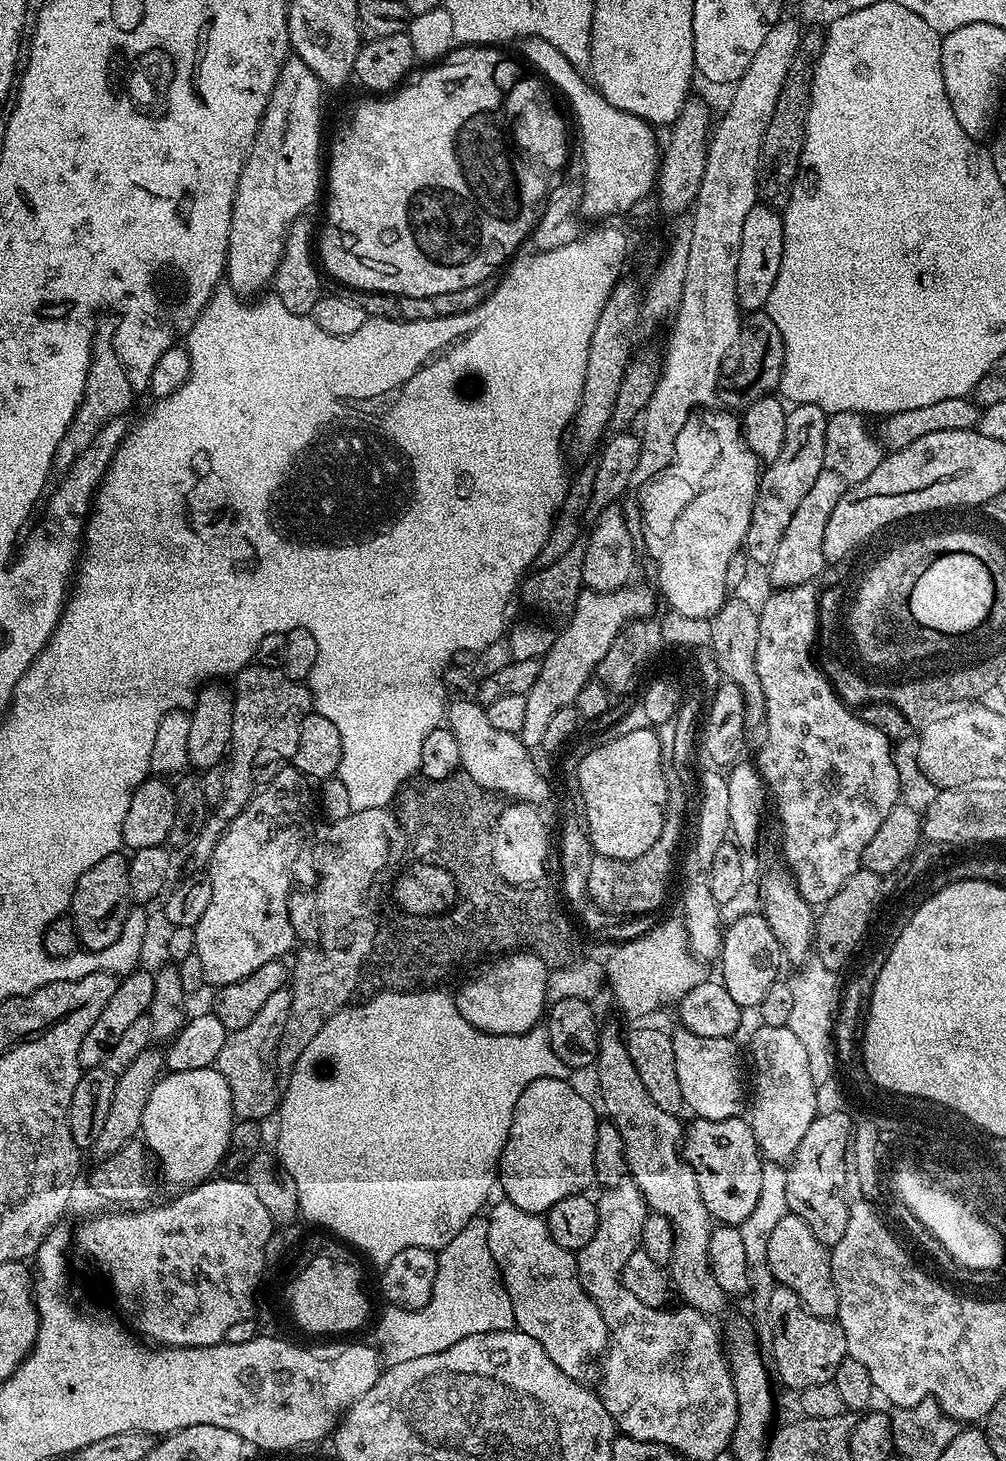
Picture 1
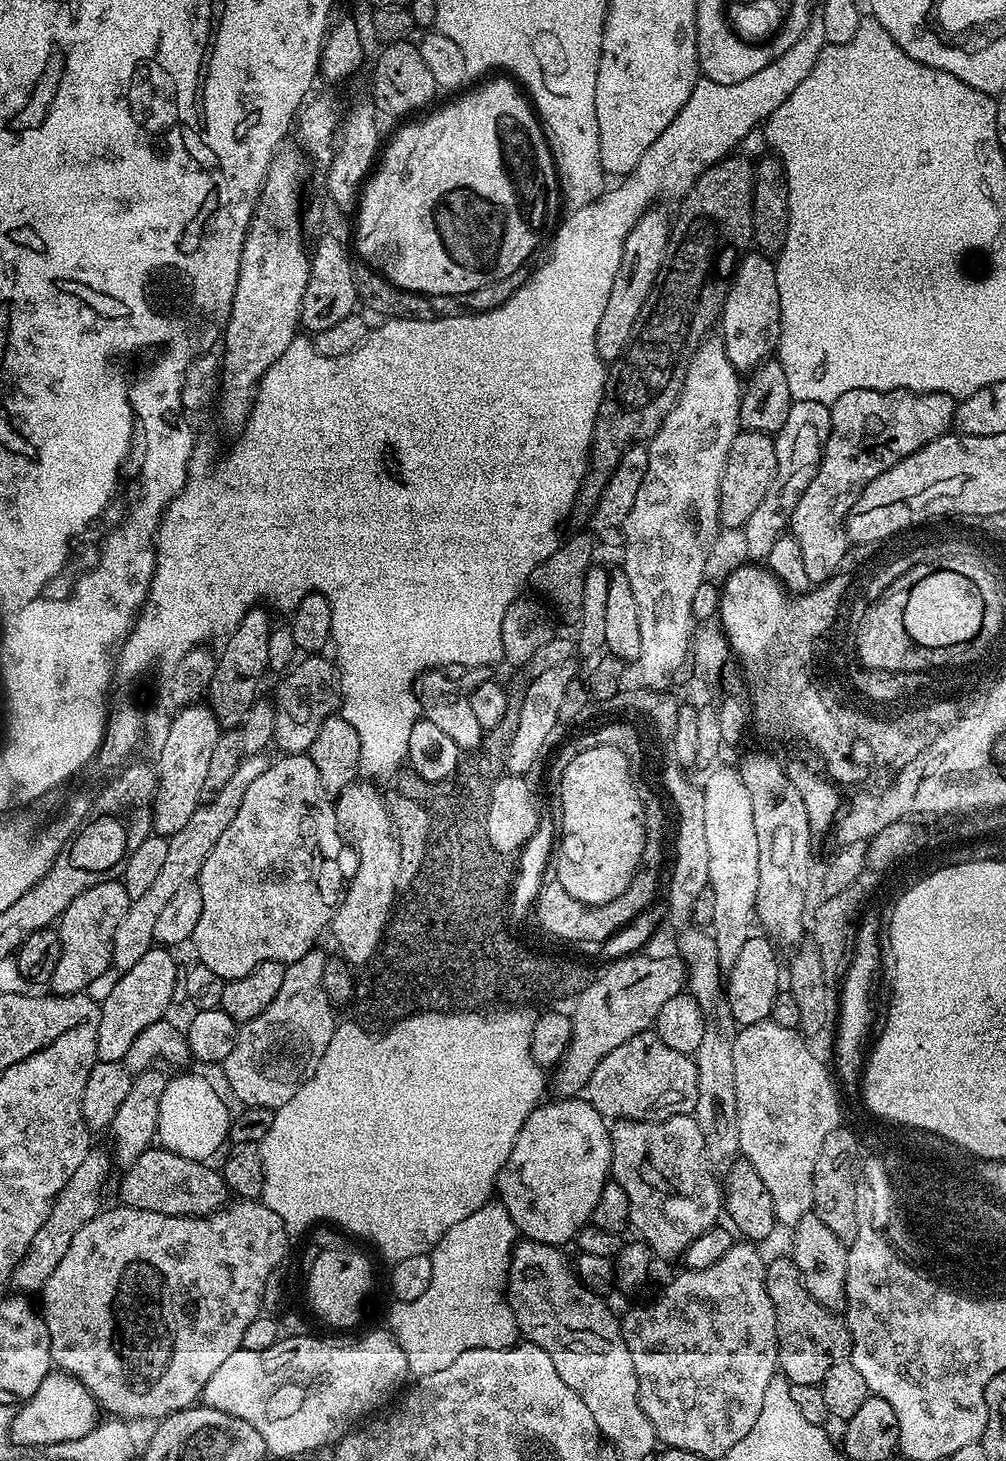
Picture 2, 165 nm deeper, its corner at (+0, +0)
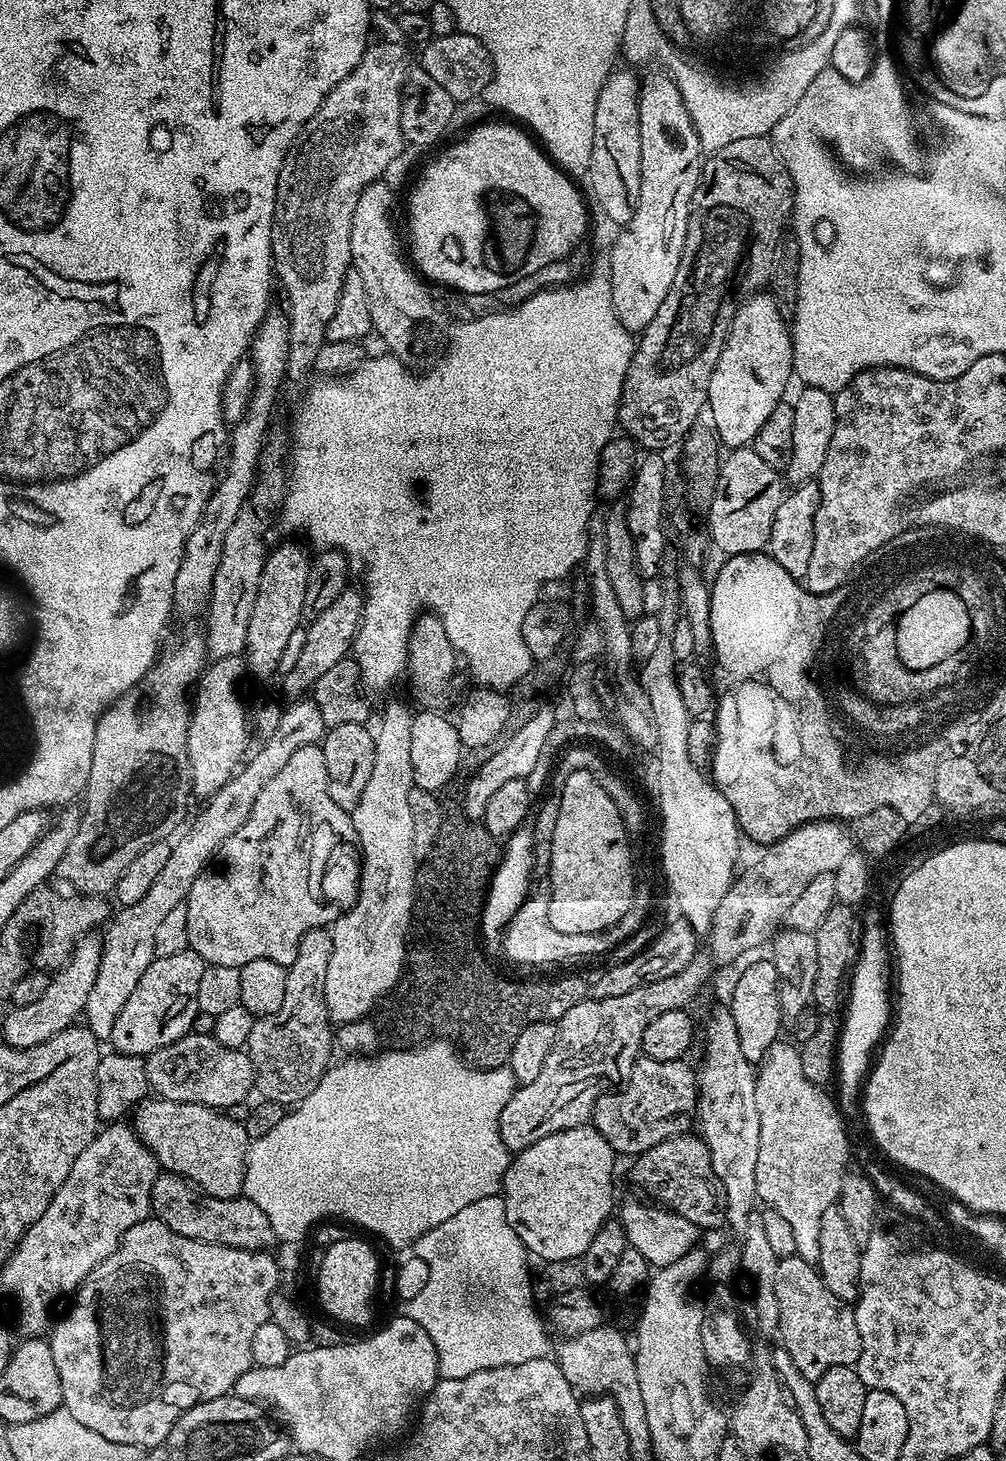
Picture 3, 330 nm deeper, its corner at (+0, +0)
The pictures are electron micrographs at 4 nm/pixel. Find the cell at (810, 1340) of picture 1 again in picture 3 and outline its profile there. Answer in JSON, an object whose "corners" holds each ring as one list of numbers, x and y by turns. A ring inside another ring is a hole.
{"corners":[[791,1256,785,1260,776,1261,774,1270,774,1290,778,1298,778,1318,780,1326,778,1337,788,1351,787,1359,794,1366,798,1366,802,1374,812,1381,818,1381,826,1370,834,1366,852,1366,860,1356,862,1338,858,1338,858,1322,853,1305,847,1300,839,1300,826,1286,821,1278,816,1264,806,1262,800,1256]]}

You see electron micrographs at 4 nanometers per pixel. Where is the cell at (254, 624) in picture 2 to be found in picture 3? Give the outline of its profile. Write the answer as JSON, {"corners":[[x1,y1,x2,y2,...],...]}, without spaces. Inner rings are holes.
{"corners":[[288,540,285,544,273,547,264,557,262,578,258,578,258,598,254,598,254,610,250,610,250,626,246,626,246,668,258,679,275,677,279,670,282,650,289,641,290,634,302,626,305,619,306,582,310,582,312,556,303,543,295,544]]}

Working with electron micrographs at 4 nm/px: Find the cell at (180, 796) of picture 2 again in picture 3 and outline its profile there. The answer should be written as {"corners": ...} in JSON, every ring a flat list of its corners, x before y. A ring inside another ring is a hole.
{"corners":[[227,656,212,660,194,685,194,699,190,704,192,717,186,734,188,779,192,782,193,797,207,798,222,790,228,779,236,775,248,752,250,725,246,715,246,700,240,697,240,683,244,676,245,657]]}

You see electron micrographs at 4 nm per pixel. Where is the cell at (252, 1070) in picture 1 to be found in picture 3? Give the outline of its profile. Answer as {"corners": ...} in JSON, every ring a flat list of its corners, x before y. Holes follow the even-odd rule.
{"corners":[[315,928,302,938,298,958,288,968,286,999,275,1014,254,1022,246,1051,254,1066,255,1091,265,1100,295,1106,318,1086,330,1067,334,1052,334,1025,326,1010,326,966,330,966,332,933,328,928],[329,1059,329,1060,328,1060]]}

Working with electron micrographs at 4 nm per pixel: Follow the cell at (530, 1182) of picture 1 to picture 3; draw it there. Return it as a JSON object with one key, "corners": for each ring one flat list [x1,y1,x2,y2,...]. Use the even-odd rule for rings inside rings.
{"corners":[[580,1124,570,1130,558,1130,558,1134,546,1134,546,1138,538,1138,538,1142,534,1142,526,1150,515,1153,511,1157,502,1185,502,1195,506,1206,506,1222,510,1222,514,1234,518,1234,518,1238,524,1243,524,1247,535,1259,537,1256,541,1262,547,1262,549,1260,580,1260,583,1257,586,1246,590,1246,590,1242,594,1242,594,1234,598,1234,598,1230,602,1230,604,1223,613,1215,612,1171,616,1168,616,1160,618,1161,618,1156,612,1151,610,1142,606,1142,606,1138,602,1138,602,1134,596,1127,588,1124]]}

